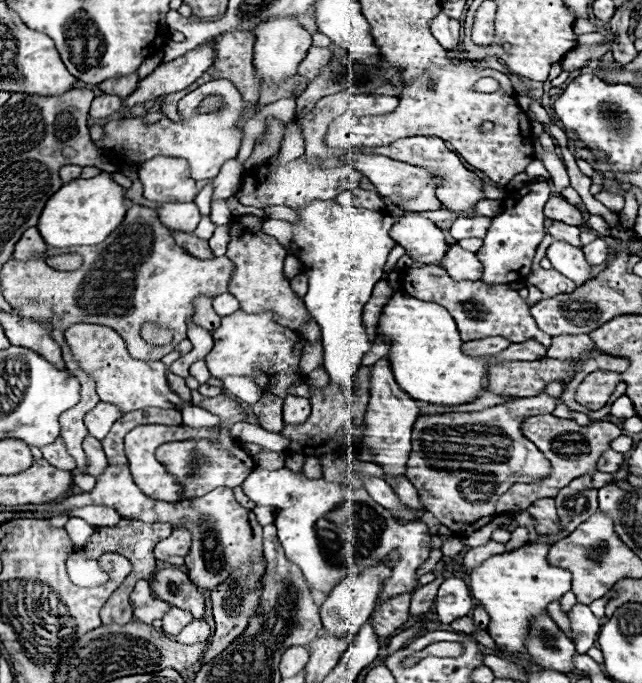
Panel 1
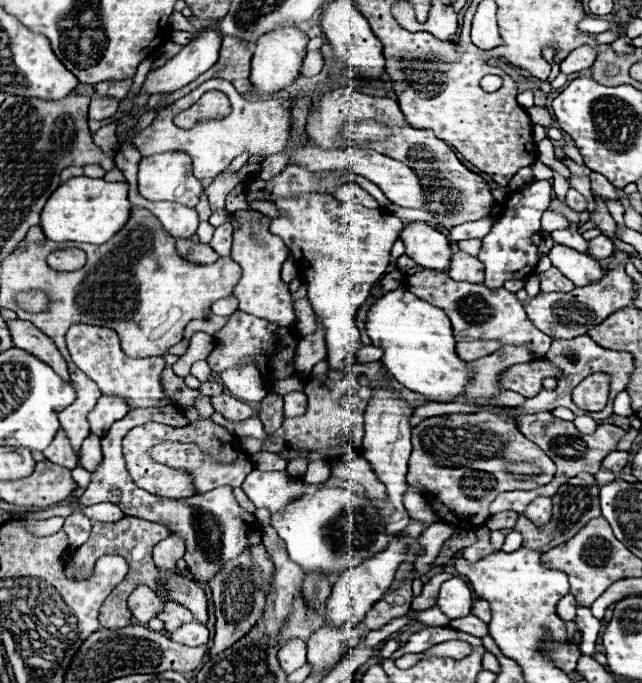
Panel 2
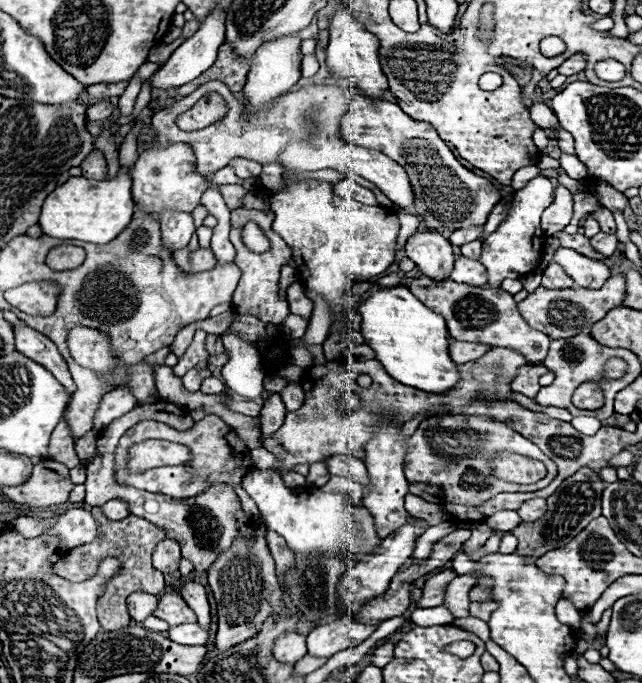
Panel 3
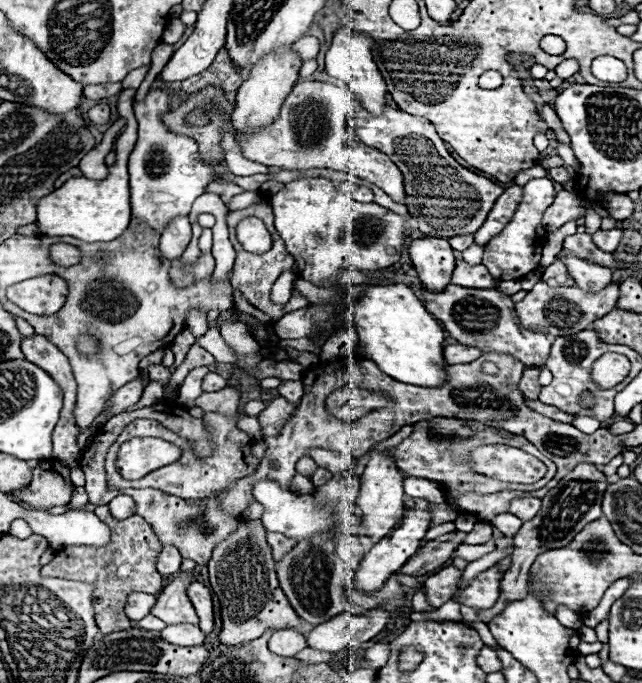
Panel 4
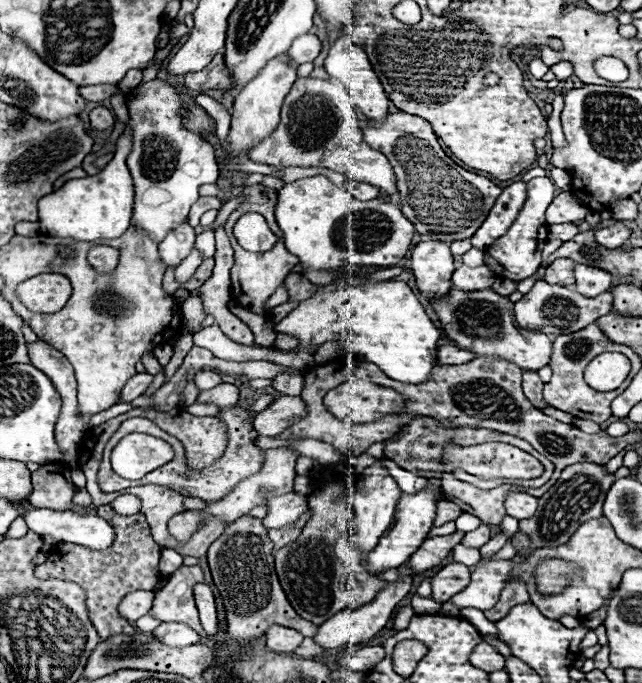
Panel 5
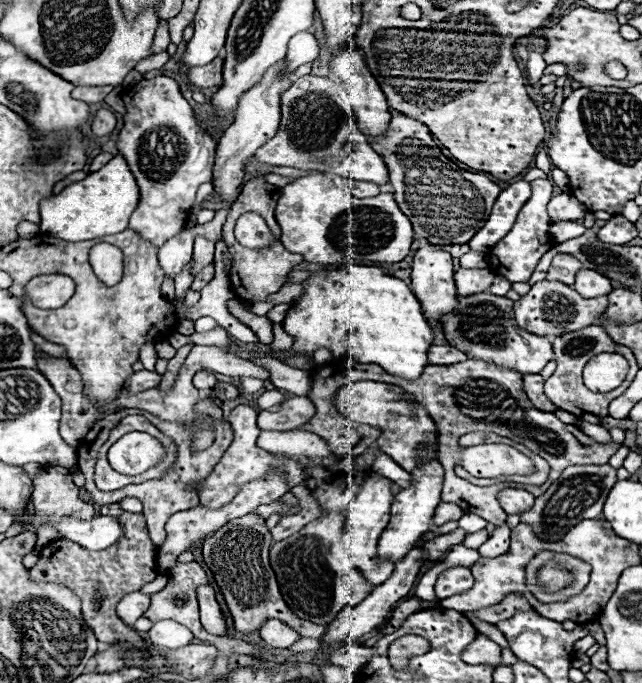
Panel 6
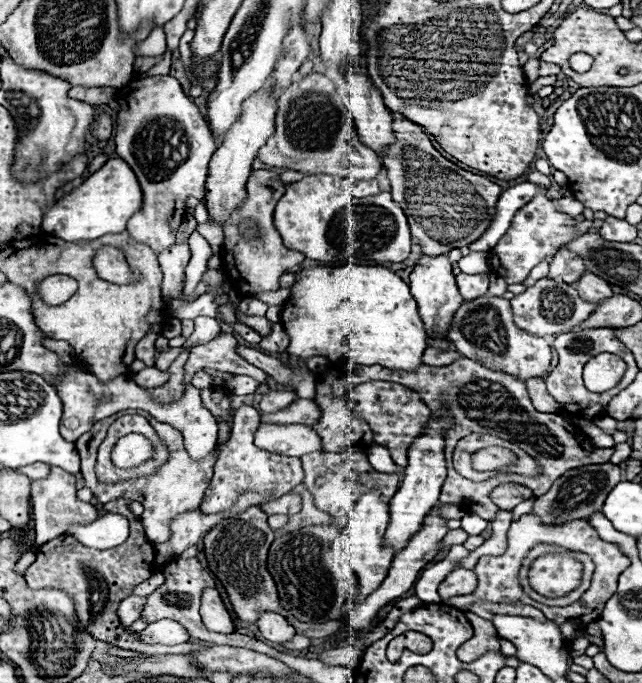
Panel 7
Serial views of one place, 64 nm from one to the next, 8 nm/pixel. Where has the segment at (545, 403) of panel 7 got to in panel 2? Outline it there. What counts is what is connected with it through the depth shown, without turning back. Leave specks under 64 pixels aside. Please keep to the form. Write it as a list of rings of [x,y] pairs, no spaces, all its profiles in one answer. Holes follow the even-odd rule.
[[[534,360],[528,364],[516,364],[510,370],[506,370],[500,378],[500,384],[504,386],[504,390],[512,390],[526,398],[532,398],[542,390],[542,380],[546,376],[556,378],[558,374],[560,370],[552,366],[548,360]]]

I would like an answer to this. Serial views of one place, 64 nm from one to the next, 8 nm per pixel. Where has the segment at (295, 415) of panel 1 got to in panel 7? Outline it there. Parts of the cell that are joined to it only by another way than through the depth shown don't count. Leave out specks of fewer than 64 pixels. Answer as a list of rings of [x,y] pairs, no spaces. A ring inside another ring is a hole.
[[[236,346],[236,352],[240,354],[240,358],[248,360],[250,364],[262,368],[268,376],[272,376],[278,384],[284,384],[284,386],[290,386],[294,388],[294,392],[300,396],[300,398],[308,398],[308,400],[314,400],[316,396],[316,380],[312,376],[312,372],[308,372],[306,368],[288,368],[284,364],[280,364],[280,360],[268,356],[268,354],[260,354],[258,350],[252,350],[252,348],[246,348],[246,346]]]

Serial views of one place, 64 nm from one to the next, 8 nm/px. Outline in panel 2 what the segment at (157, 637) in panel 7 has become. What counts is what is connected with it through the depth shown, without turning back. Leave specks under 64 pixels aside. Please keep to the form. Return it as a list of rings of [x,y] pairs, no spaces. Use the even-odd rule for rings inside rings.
[[[190,622],[190,624],[184,624],[180,628],[176,628],[170,636],[174,642],[180,642],[180,644],[186,644],[186,646],[200,646],[200,644],[206,644],[210,634],[208,634],[208,628],[200,622]]]

